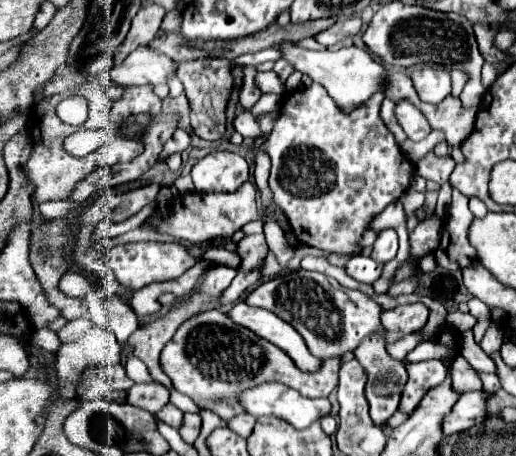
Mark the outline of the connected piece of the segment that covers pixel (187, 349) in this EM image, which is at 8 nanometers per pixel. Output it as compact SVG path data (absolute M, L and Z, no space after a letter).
M220 309L204 311L194 319L182 323L160 353L160 367L172 379L174 387L180 393L192 397L198 407L212 409L224 421L228 421L236 413L242 413L236 401L236 395L240 391L266 381L284 383L300 391L304 397L328 397L330 391L334 391L338 385L340 363L342 357L328 357L322 359L318 371L300 371L282 349L274 347L270 341L254 335L252 331L238 327L236 323L226 319Z

